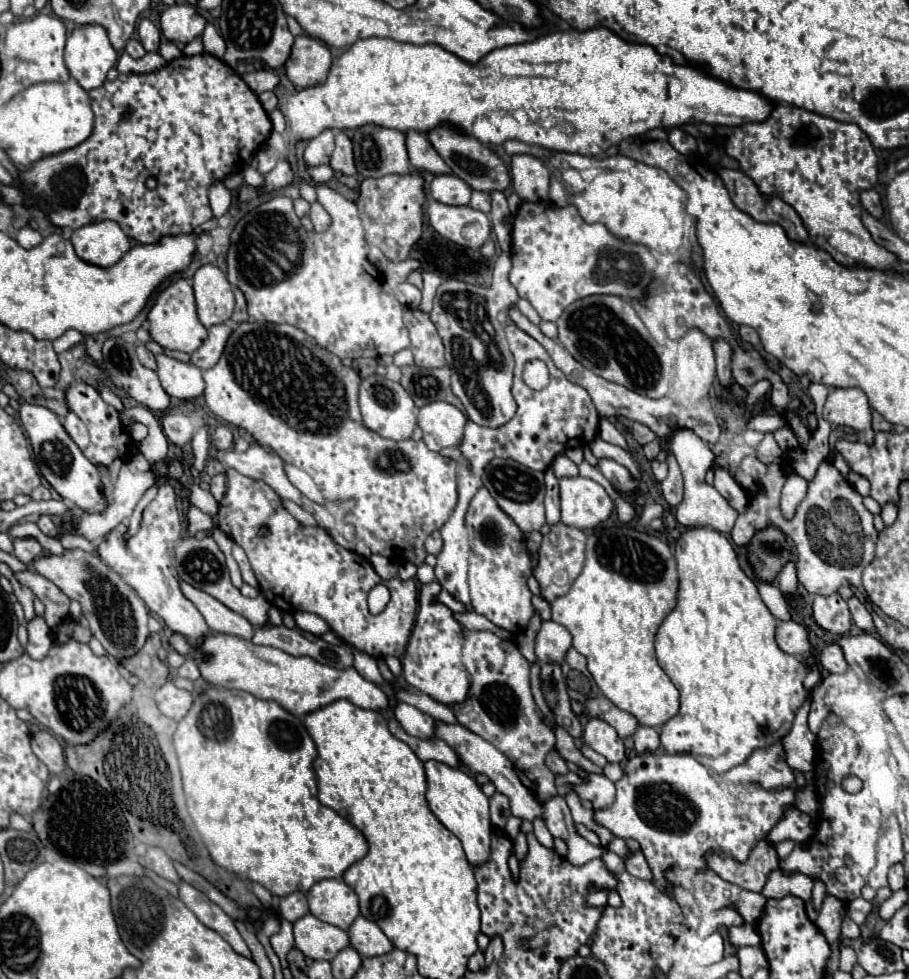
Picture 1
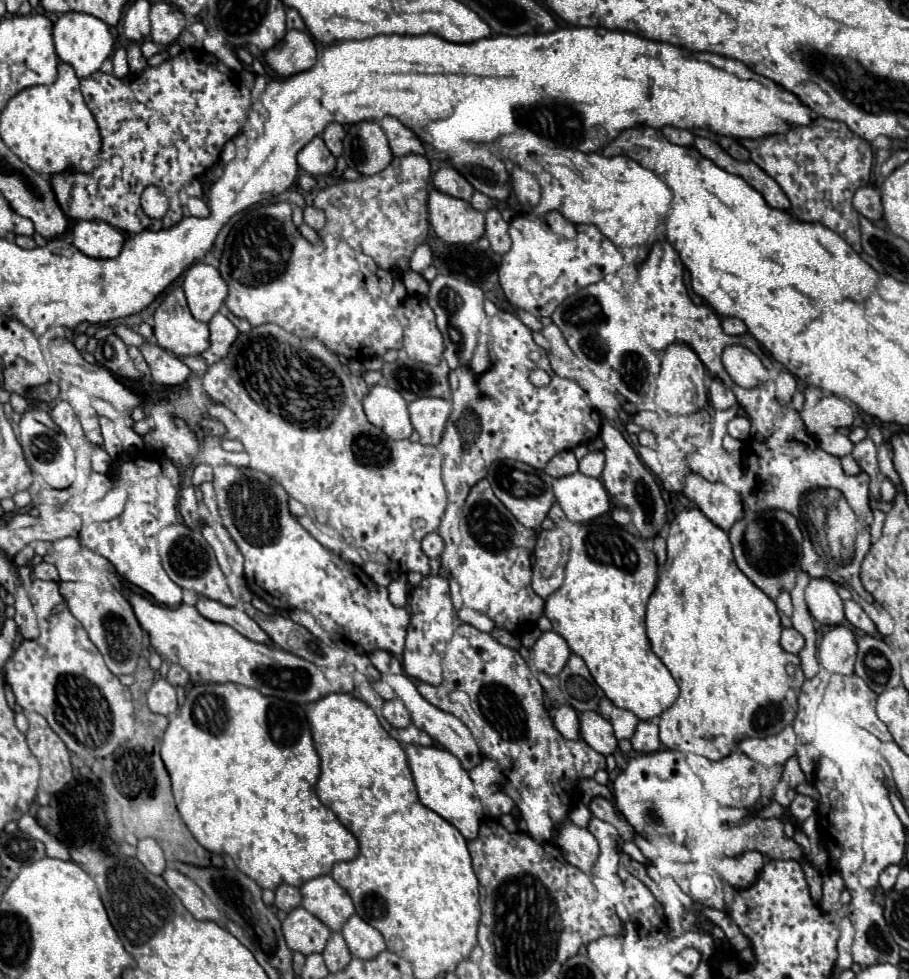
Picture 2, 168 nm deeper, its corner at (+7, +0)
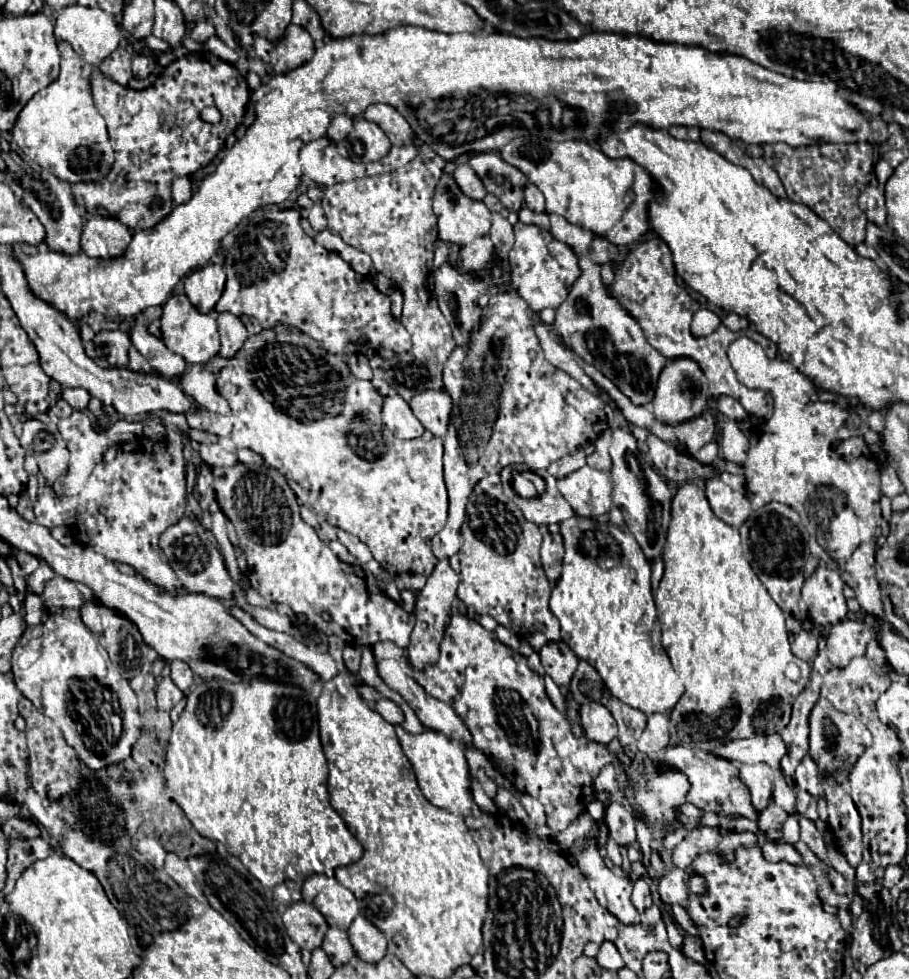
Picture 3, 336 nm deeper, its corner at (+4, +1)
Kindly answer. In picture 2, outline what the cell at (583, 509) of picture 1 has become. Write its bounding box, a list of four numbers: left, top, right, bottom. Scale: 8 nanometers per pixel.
[552,472,610,522]

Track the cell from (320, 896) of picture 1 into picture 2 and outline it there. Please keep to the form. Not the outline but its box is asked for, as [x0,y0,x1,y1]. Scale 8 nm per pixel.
[300,876,354,932]

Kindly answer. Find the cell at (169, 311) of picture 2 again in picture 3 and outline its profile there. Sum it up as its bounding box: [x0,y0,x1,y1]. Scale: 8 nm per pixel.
[159,293,219,365]

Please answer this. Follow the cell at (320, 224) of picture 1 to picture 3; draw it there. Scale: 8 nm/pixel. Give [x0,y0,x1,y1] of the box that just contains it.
[307,205,325,233]

